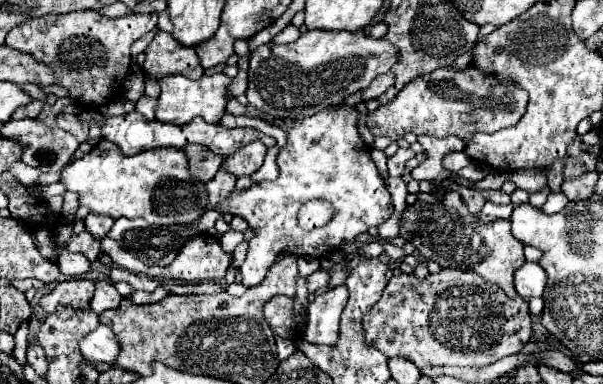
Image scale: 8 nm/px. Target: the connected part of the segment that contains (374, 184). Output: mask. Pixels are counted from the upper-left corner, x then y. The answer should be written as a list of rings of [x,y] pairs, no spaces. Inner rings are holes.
[[[330,106],[302,122],[296,120],[294,128],[288,130],[288,144],[278,154],[280,176],[272,182],[252,182],[246,190],[234,188],[226,202],[220,202],[216,208],[222,214],[244,218],[256,230],[246,260],[240,266],[246,288],[258,286],[282,252],[322,258],[328,252],[352,244],[356,236],[368,232],[372,226],[384,224],[392,216],[394,204],[390,192],[376,170],[370,146],[358,134],[356,120],[358,112],[350,106]],[[308,200],[328,200],[334,206],[334,218],[326,226],[310,232],[302,230],[296,218],[300,206]]]

